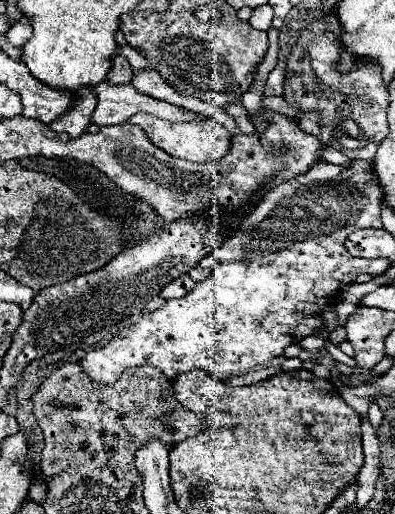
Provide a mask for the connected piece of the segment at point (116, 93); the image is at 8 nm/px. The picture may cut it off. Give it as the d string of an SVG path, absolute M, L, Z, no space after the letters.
M100 83L94 87L98 105L92 113L92 123L98 127L126 123L134 113L150 113L166 121L194 121L196 115L184 107L170 105L136 91L132 85Z

